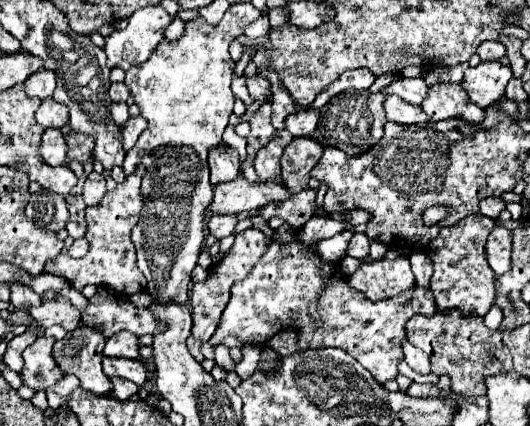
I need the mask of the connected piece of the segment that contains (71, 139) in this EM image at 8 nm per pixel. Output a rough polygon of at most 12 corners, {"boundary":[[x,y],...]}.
{"boundary":[[70,131],[66,135],[70,161],[86,163],[92,159],[94,139]]}

